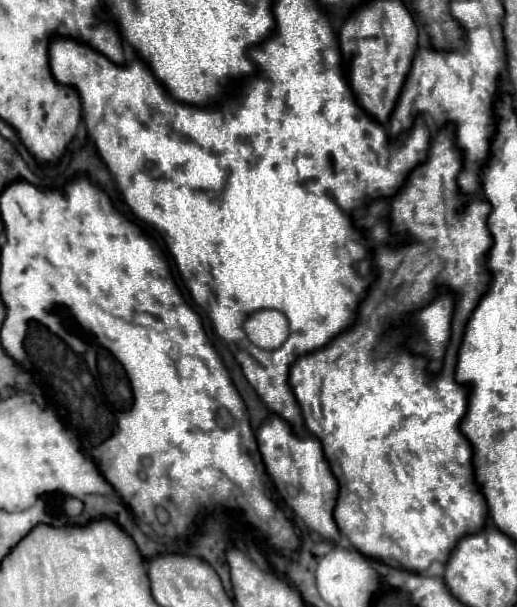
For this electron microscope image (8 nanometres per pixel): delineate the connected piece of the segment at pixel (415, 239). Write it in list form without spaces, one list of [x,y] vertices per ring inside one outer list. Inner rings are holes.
[[[451,122],[443,124],[435,136],[431,138],[431,146],[429,146],[429,154],[427,160],[421,162],[419,166],[415,166],[405,184],[399,188],[399,192],[391,198],[391,232],[393,234],[407,234],[409,244],[405,246],[395,246],[395,244],[383,244],[375,254],[373,254],[373,272],[375,272],[375,280],[369,286],[365,298],[361,300],[359,308],[357,308],[357,318],[355,322],[343,330],[337,338],[333,338],[329,344],[325,344],[321,350],[309,352],[305,356],[301,356],[293,368],[291,368],[291,386],[293,392],[297,396],[297,402],[301,406],[303,412],[303,420],[307,430],[319,438],[321,446],[323,446],[323,454],[329,462],[329,468],[333,472],[333,476],[339,482],[339,494],[337,494],[337,502],[335,502],[335,522],[339,526],[339,530],[349,538],[349,542],[367,558],[375,558],[381,560],[385,564],[397,564],[401,568],[413,570],[413,572],[425,572],[429,568],[431,562],[445,562],[445,558],[449,556],[449,550],[453,550],[453,546],[457,544],[457,538],[461,538],[461,534],[471,534],[473,530],[481,530],[481,526],[485,526],[487,520],[487,502],[485,496],[479,492],[479,484],[475,480],[475,470],[473,470],[473,448],[471,442],[461,434],[461,420],[467,414],[467,402],[469,402],[469,388],[455,382],[455,362],[457,362],[457,350],[463,338],[463,330],[465,324],[469,320],[469,316],[473,314],[479,298],[487,292],[489,288],[489,268],[487,268],[487,254],[489,248],[493,244],[491,234],[487,230],[487,216],[489,216],[489,204],[485,198],[477,196],[477,194],[461,194],[459,186],[457,186],[457,176],[463,170],[463,152],[459,150],[457,142],[455,142],[455,126]],[[439,286],[447,286],[451,292],[457,294],[457,302],[455,302],[455,316],[453,316],[453,334],[451,334],[451,342],[443,360],[443,368],[439,374],[429,374],[427,372],[427,360],[421,356],[413,356],[407,350],[399,348],[405,344],[403,334],[407,334],[407,326],[403,326],[403,314],[409,314],[413,310],[419,310],[421,306],[425,306],[437,292]]]

